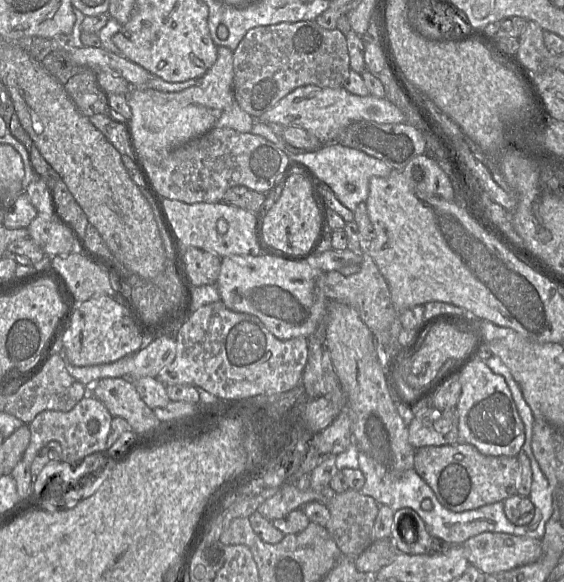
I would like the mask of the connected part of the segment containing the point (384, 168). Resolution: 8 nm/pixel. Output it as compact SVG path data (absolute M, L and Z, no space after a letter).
M255 121L251 133L264 137L283 150L290 163L297 163L306 166L321 183L328 185L336 195L337 199L352 212L355 211L359 203L365 203L369 194L369 181L372 177L387 177L393 169L385 162L367 155L366 153L346 147L337 142L324 144L315 151L306 153L293 153L281 135L277 135L272 128L263 122Z

